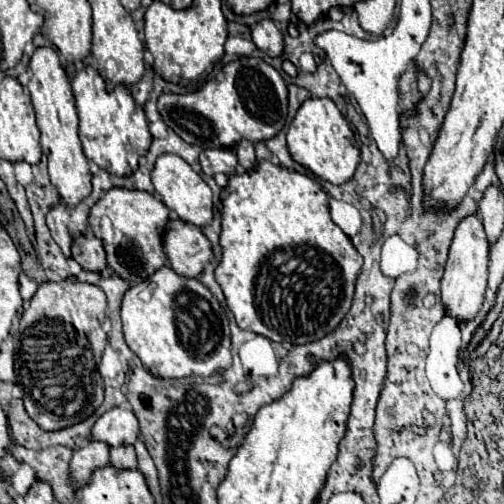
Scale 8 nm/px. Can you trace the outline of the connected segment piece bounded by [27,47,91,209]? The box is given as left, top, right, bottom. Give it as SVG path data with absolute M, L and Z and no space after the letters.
M51 47L35 49L29 61L29 67L33 71L33 81L27 85L27 89L31 93L37 127L41 131L41 147L49 159L49 177L55 191L59 193L59 199L73 209L75 205L79 205L79 201L91 195L89 161L81 149L81 141L77 135L75 97L71 93L69 79L65 75L65 69L61 67L61 61L55 49Z

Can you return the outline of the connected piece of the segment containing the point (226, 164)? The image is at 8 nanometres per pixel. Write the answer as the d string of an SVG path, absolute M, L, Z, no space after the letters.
M205 149L199 157L205 175L233 175L237 169L237 155L233 149Z

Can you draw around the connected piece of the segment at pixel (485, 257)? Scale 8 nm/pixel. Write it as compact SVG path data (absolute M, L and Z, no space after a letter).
M477 215L465 217L453 237L449 259L445 265L445 275L441 279L441 303L445 313L455 317L459 323L471 321L483 305L483 295L487 287L487 265L489 265L489 243L483 229L483 223Z

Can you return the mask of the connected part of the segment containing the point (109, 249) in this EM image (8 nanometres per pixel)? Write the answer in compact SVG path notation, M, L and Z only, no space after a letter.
M111 189L105 197L101 197L89 215L89 227L101 237L101 217L109 217L113 225L113 241L105 243L107 265L113 275L123 277L129 285L137 285L139 281L147 281L151 273L167 265L167 255L163 251L163 233L167 223L171 221L171 211L145 191L127 191L127 189Z

